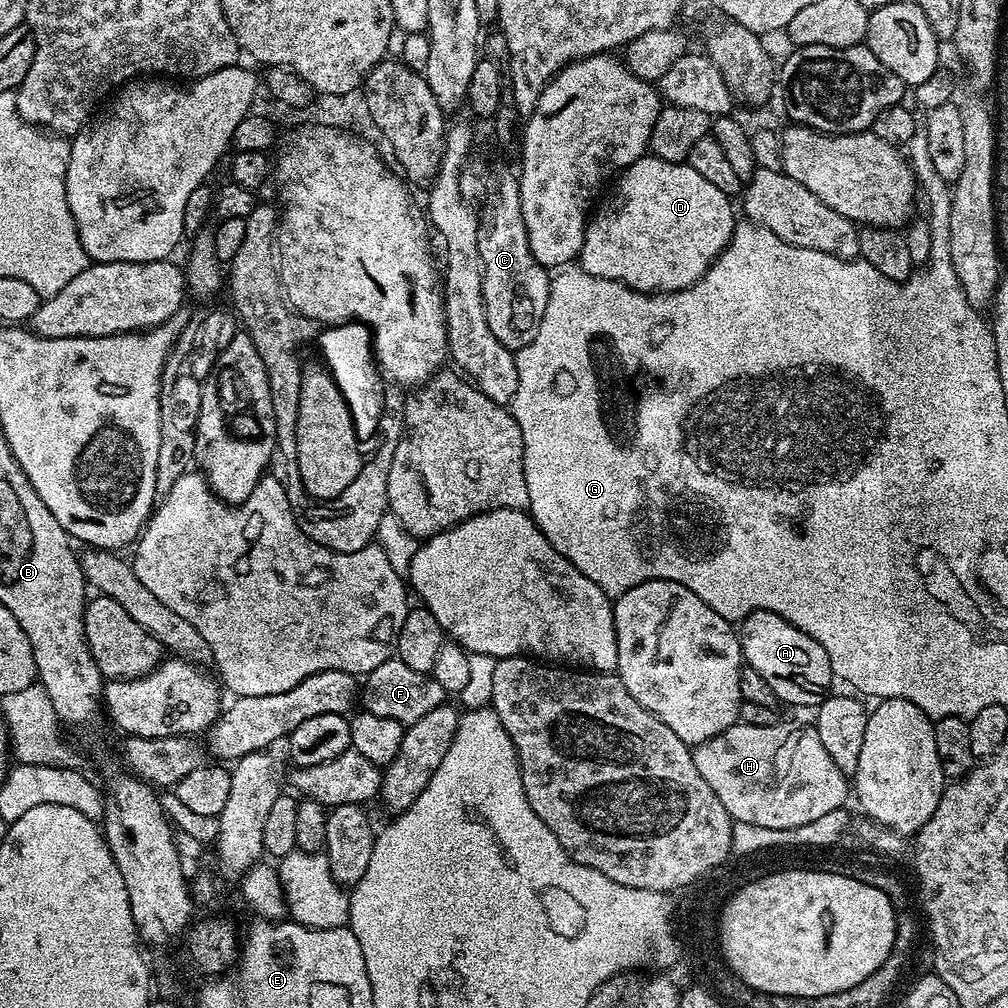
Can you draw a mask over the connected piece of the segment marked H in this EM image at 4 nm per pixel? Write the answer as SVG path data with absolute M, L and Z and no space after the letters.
M737 722L722 730L722 734L695 745L692 757L694 766L698 766L698 774L702 774L710 790L718 794L718 802L726 806L726 814L730 814L733 821L750 822L771 830L790 830L845 807L850 800L849 777L834 766L834 758L826 754L826 746L822 746L822 738L818 738L815 726L795 728L787 722L774 726L746 726Z

